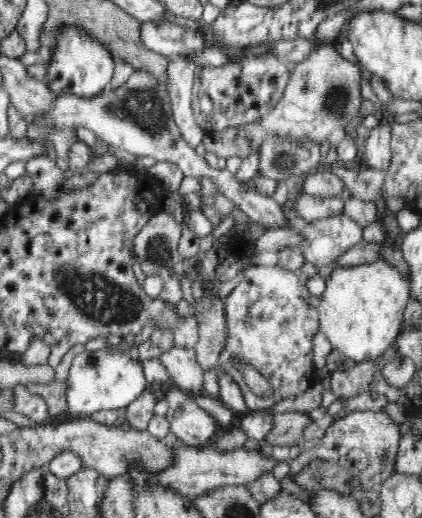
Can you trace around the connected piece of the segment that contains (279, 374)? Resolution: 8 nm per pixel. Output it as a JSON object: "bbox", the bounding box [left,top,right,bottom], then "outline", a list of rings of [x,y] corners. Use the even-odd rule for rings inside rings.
{"bbox":[218,262,320,413],"outline":[[[255,262],[246,264],[243,269],[243,280],[224,300],[224,308],[227,314],[226,346],[219,355],[218,368],[223,369],[240,385],[245,397],[247,413],[264,411],[281,402],[284,399],[293,399],[302,396],[312,384],[318,381],[314,373],[313,364],[313,338],[320,327],[318,308],[309,304],[311,294],[306,284],[301,282],[298,272],[276,266],[262,267]],[[232,355],[244,358],[261,374],[267,378],[273,387],[273,395],[270,398],[256,396],[244,383],[240,374],[230,362]]]}

